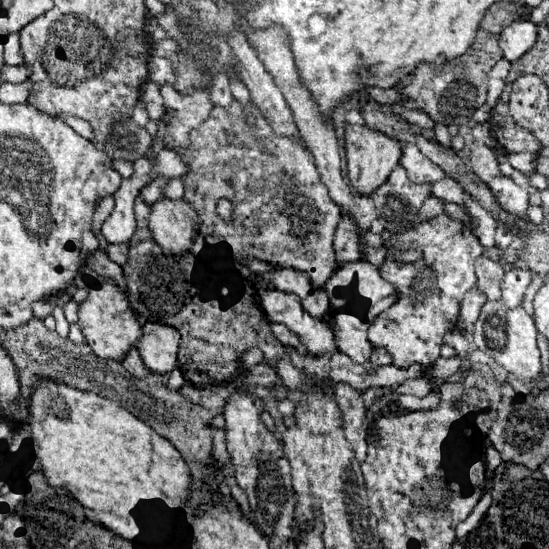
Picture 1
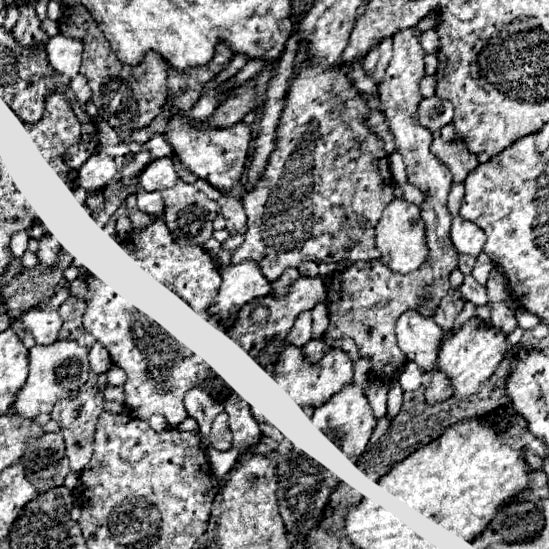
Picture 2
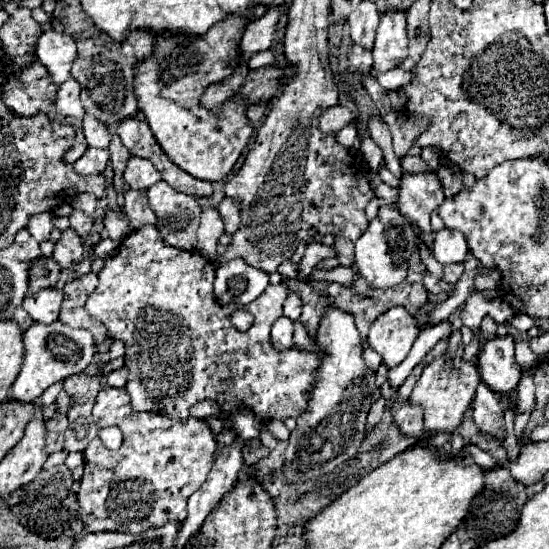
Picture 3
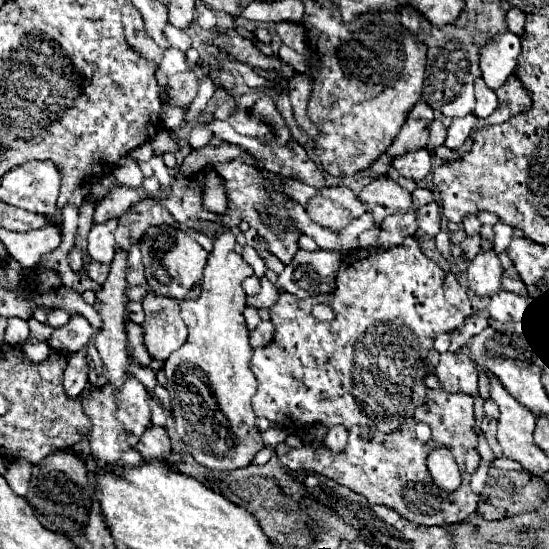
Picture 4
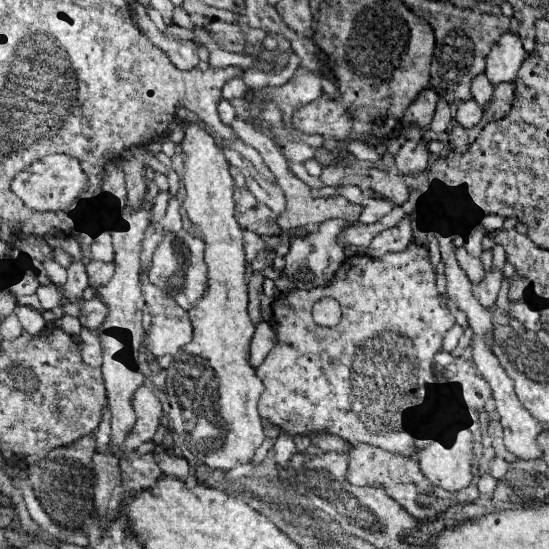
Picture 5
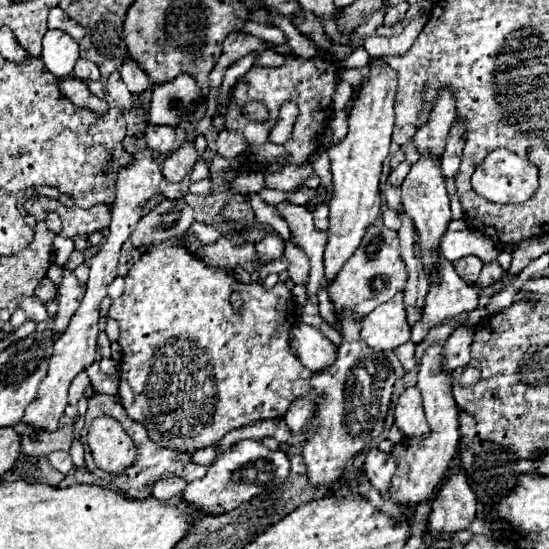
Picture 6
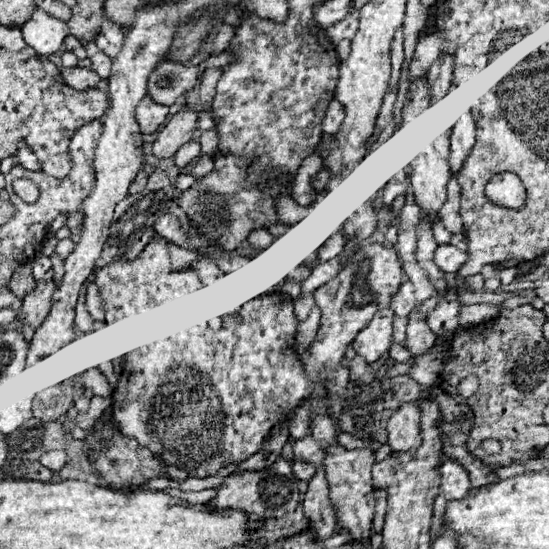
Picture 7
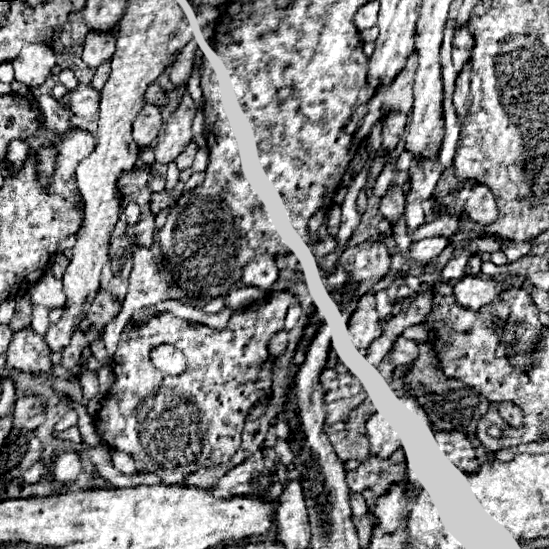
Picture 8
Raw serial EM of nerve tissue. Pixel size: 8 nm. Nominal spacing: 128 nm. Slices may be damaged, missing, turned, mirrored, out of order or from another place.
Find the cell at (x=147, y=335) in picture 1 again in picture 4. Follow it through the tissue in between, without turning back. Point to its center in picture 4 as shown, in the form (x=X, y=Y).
(x=163, y=330)

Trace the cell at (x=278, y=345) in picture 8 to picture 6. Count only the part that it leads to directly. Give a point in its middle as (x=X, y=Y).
(x=305, y=236)

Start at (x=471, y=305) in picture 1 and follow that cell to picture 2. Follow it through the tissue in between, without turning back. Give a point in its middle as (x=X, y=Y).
(x=100, y=362)

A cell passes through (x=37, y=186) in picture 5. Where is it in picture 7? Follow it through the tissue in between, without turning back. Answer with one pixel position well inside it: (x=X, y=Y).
(x=509, y=191)

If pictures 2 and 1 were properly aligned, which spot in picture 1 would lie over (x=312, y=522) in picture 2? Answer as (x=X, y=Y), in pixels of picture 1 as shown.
(x=263, y=496)

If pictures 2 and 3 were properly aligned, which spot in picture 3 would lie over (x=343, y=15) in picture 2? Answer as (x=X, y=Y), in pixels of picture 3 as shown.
(x=338, y=22)

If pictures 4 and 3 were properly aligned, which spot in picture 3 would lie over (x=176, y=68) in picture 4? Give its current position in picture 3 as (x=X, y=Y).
(x=372, y=68)

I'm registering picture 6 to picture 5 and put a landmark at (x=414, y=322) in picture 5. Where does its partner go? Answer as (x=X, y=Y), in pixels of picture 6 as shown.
(x=151, y=314)

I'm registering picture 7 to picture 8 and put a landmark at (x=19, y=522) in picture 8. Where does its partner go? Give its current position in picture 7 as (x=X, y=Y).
(x=33, y=504)

